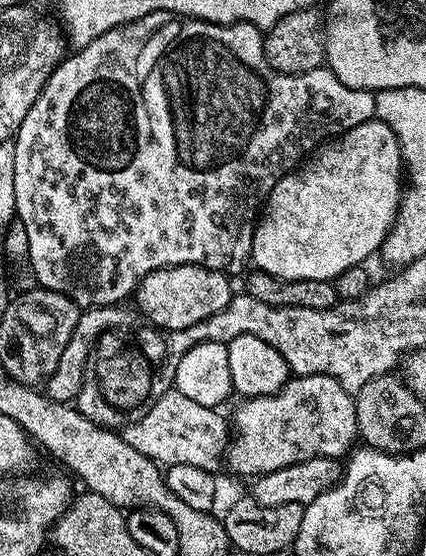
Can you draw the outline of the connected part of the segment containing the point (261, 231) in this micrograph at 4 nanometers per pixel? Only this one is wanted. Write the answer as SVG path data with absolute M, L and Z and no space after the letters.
M375 117L317 147L299 170L285 175L268 195L252 238L255 270L286 281L333 281L352 266L367 264L367 259L379 252L396 220L405 175L394 129Z

